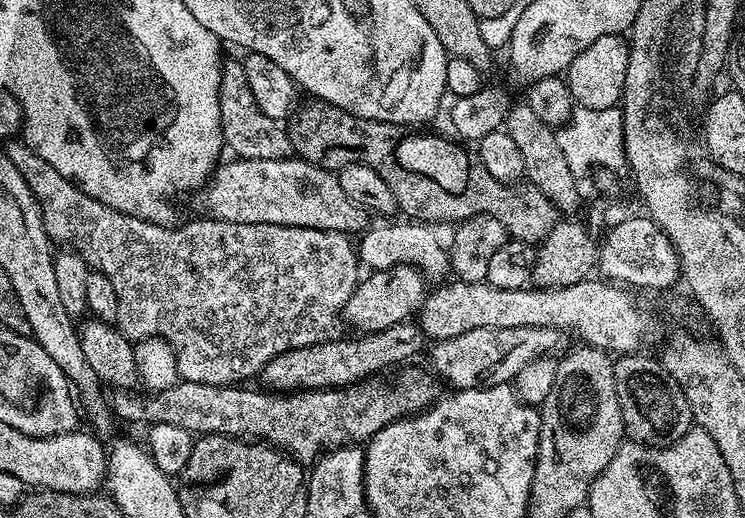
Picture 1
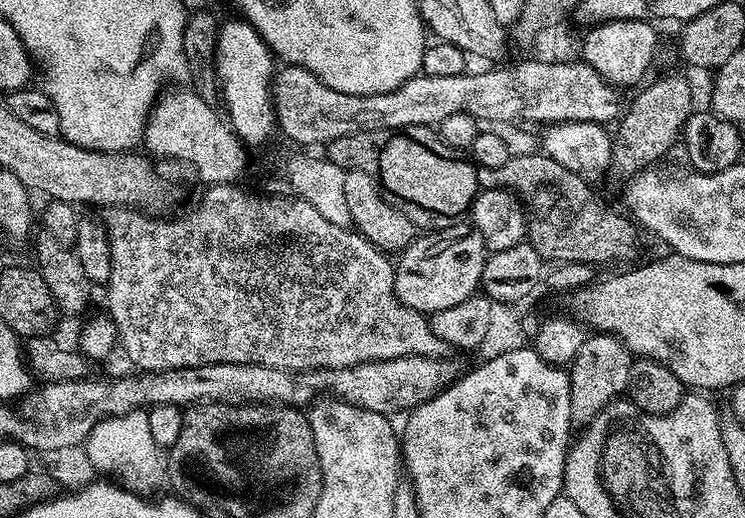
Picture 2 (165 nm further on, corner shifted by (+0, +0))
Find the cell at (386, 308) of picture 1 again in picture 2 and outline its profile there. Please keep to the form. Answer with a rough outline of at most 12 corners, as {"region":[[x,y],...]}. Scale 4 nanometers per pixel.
{"region":[[471,223],[417,235],[396,297],[425,314],[477,295],[489,255]]}

